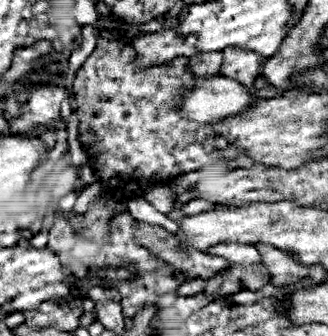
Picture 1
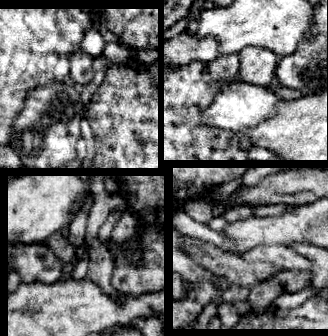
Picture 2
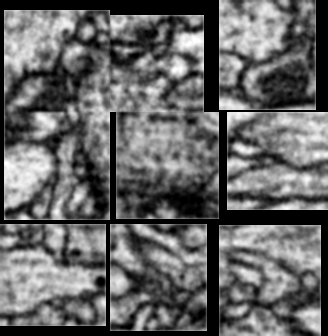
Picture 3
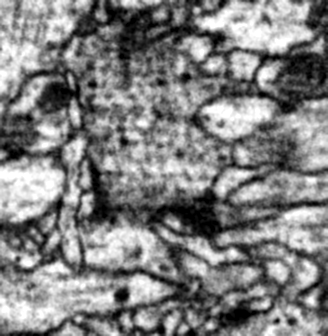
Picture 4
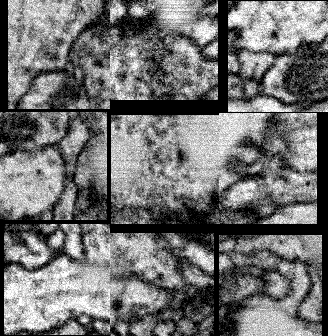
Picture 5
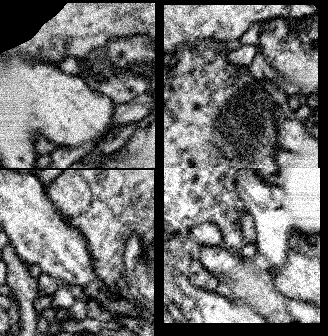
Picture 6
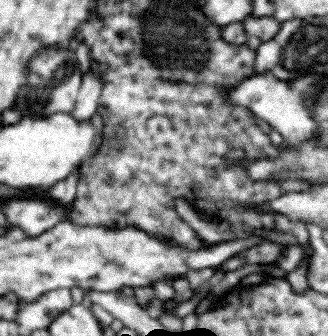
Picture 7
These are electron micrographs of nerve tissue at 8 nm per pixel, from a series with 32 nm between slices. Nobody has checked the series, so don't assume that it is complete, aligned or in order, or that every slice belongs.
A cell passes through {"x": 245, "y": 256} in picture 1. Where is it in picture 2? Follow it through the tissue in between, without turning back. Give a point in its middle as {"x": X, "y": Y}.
{"x": 284, "y": 258}

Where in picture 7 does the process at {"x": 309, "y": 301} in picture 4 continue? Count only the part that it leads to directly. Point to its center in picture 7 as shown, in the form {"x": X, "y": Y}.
{"x": 327, "y": 274}

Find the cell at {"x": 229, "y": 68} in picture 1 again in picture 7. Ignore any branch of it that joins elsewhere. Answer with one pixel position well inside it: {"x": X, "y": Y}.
{"x": 258, "y": 32}

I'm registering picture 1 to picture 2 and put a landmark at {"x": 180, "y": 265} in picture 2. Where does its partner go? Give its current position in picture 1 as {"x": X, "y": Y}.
{"x": 139, "y": 254}

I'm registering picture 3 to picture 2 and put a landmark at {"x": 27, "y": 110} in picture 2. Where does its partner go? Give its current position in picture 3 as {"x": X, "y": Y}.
{"x": 14, "y": 95}

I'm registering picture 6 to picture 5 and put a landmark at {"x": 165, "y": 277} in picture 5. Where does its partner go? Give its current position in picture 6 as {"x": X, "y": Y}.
{"x": 102, "y": 264}

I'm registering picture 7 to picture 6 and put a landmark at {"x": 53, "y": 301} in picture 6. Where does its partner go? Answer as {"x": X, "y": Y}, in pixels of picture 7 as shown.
{"x": 160, "y": 300}

